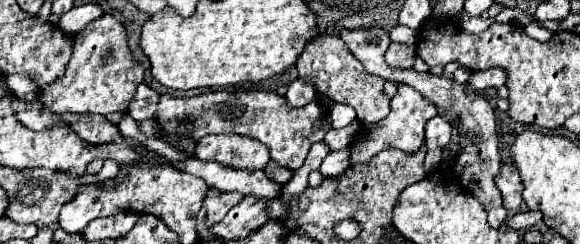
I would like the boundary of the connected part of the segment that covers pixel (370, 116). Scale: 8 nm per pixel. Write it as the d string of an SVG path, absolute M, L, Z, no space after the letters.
M318 35L316 39L308 41L304 53L296 61L296 69L298 69L298 79L314 85L314 89L320 95L326 95L336 103L352 105L358 113L358 121L364 125L378 123L390 111L390 99L382 95L384 79L372 77L364 69L364 65L360 65L360 61L350 53L350 49L344 45L340 37Z

